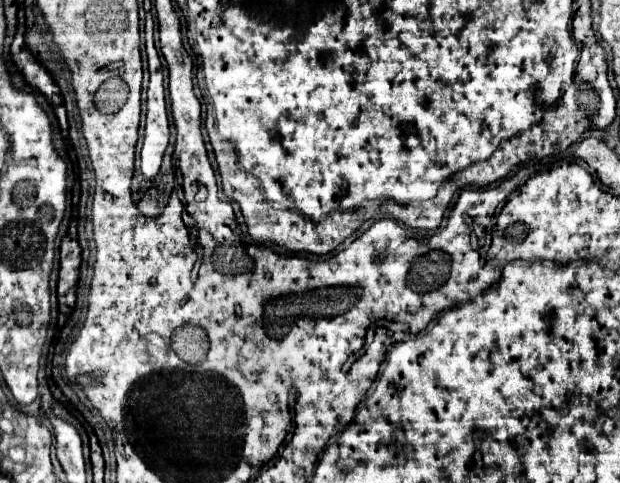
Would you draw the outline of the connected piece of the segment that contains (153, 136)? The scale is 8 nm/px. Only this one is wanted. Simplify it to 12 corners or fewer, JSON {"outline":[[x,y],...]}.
{"outline":[[146,17],[148,111],[142,175],[154,179],[170,129],[162,65]]}

